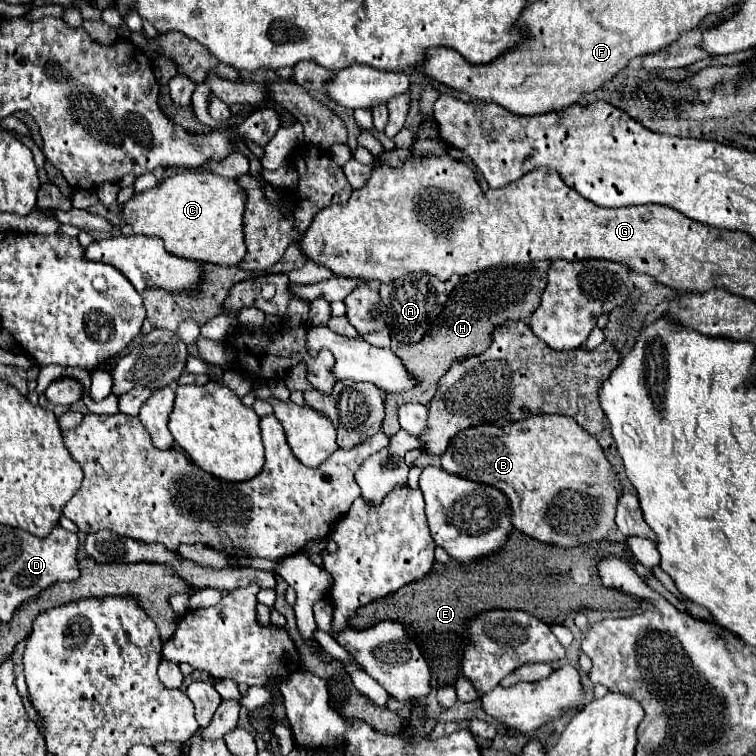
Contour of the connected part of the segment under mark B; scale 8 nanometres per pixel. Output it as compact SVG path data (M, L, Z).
M544 414L514 422L504 428L496 428L490 424L468 428L464 430L464 434L452 438L448 450L442 456L442 468L450 474L500 488L510 500L514 528L536 540L564 548L576 548L582 544L606 540L608 532L616 526L616 500L620 500L622 482L610 460L604 456L598 440L590 436L574 418Z

